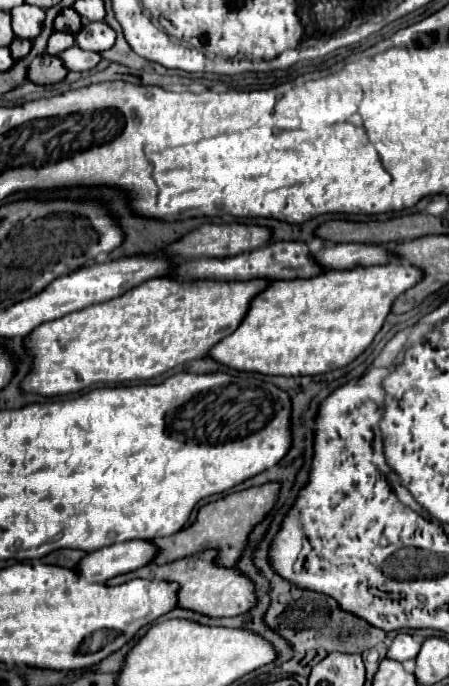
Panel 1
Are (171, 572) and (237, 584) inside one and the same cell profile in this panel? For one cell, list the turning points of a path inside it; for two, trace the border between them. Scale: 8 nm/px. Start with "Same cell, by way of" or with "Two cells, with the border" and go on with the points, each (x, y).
Same cell, by way of (232, 577)

